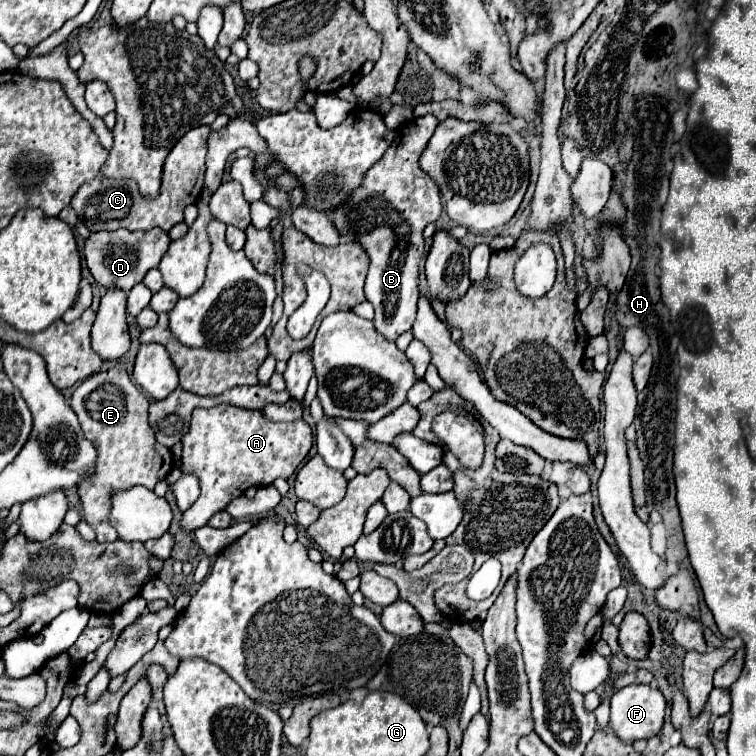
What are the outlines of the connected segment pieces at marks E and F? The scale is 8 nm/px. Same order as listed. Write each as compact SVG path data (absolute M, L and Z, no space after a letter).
M117 362L105 372L97 372L81 382L71 400L73 412L79 418L83 436L97 448L97 460L91 476L79 482L79 502L83 508L83 520L97 530L97 542L115 542L119 534L109 524L111 496L119 490L133 486L155 488L157 482L165 480L173 468L173 456L161 450L155 442L153 430L147 422L149 400L127 376L123 362Z
M629 684L621 688L611 698L611 728L623 742L635 742L641 738L653 738L659 734L665 718L665 698L661 690L651 688L649 684Z

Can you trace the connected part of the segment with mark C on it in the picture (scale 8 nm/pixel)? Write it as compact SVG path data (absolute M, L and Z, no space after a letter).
M199 126L179 138L177 146L171 148L163 174L161 174L161 188L155 198L141 196L137 182L133 180L109 180L109 178L93 178L85 182L77 194L71 198L71 206L77 212L79 220L91 230L151 230L161 228L169 232L171 226L183 222L183 208L193 200L193 188L199 188L199 178L205 172L205 154L207 154L207 134L209 126Z

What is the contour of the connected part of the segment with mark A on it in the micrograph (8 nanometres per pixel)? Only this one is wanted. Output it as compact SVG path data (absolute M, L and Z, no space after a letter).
M219 404L215 408L199 408L191 418L191 428L183 442L183 466L195 470L201 480L201 496L197 502L187 508L181 516L181 528L193 532L209 522L209 518L221 512L233 498L241 496L249 486L269 486L277 478L291 478L297 466L305 460L311 448L311 428L305 420L295 422L271 422L263 416L261 410L245 410L229 404Z

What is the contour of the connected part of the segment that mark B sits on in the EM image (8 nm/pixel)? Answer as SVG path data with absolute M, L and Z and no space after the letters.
M425 114L401 126L391 148L367 172L363 186L359 186L343 206L327 214L343 236L363 246L371 260L365 280L365 298L375 308L375 330L389 342L395 342L413 326L419 298L417 270L423 258L421 232L441 214L439 188L419 166L419 156L427 148L437 124L439 120L433 114Z

